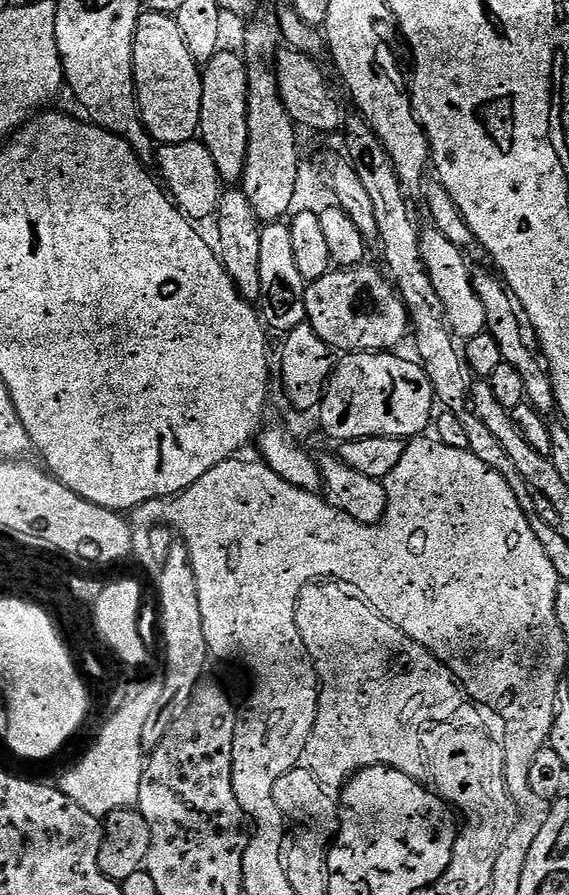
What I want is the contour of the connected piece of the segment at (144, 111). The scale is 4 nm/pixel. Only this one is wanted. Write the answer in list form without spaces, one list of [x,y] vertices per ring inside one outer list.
[[[144,10],[136,20],[134,42],[132,43],[132,81],[136,84],[135,103],[140,108],[144,124],[160,139],[160,142],[171,142],[188,138],[200,127],[202,110],[202,68],[190,54],[182,30],[175,15],[164,10]]]

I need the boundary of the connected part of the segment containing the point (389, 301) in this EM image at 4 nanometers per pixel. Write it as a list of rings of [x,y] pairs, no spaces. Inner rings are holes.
[[[352,262],[348,268],[333,267],[305,287],[302,309],[307,323],[324,340],[345,340],[348,346],[396,346],[410,336],[408,308],[396,286],[372,264]],[[364,343],[364,344],[360,344]]]

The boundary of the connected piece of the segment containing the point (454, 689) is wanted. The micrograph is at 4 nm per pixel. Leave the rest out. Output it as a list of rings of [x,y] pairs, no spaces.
[[[331,578],[332,580],[312,580],[309,584],[304,584],[295,589],[294,607],[296,610],[296,625],[298,626],[298,634],[300,635],[300,643],[303,651],[306,653],[307,659],[312,660],[312,664],[316,667],[316,674],[320,678],[320,688],[315,693],[316,697],[316,717],[312,723],[312,730],[308,733],[302,744],[302,753],[304,752],[303,763],[310,771],[319,778],[320,783],[325,786],[333,786],[332,784],[341,785],[344,779],[349,777],[361,764],[367,763],[369,760],[368,752],[372,752],[373,756],[378,759],[375,761],[390,765],[393,768],[399,768],[402,772],[409,774],[415,773],[418,768],[418,741],[416,737],[416,728],[422,726],[424,715],[427,711],[434,710],[435,705],[450,706],[453,702],[458,702],[458,698],[462,695],[460,681],[456,679],[448,665],[444,663],[441,657],[428,652],[419,644],[410,639],[402,630],[398,630],[398,626],[394,626],[390,621],[380,613],[380,609],[375,608],[372,601],[360,593],[360,587],[351,584],[346,578]]]

